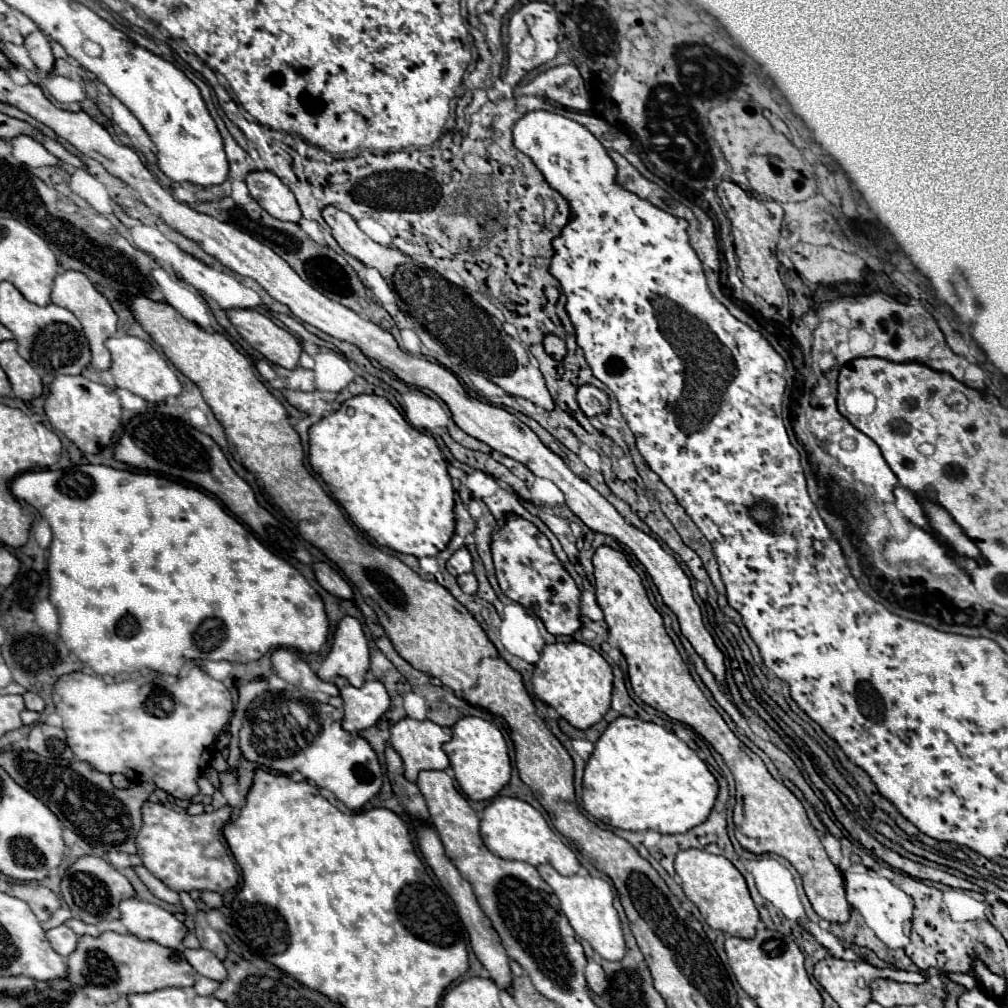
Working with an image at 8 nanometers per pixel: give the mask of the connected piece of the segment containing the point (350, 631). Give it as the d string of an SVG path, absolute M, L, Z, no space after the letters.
M343 617L337 625L331 651L329 651L327 659L321 663L321 667L317 671L317 677L323 679L323 681L331 681L333 677L341 675L353 687L361 687L363 681L365 681L365 675L367 675L367 669L369 669L369 647L367 647L367 639L363 635L361 623L355 617Z

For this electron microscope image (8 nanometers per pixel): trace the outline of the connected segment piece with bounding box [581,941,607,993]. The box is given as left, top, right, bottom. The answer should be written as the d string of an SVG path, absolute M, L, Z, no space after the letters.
M581 941L585 947L585 957L587 957L587 969L585 969L585 979L591 991L595 993L603 993L607 989L607 977L605 971L599 965L599 959L595 955L595 951L591 949L591 945L587 941Z

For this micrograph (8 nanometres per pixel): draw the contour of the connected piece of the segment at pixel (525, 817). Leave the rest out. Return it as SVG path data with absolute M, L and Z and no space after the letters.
M495 797L485 809L481 819L481 837L485 847L503 859L517 859L531 865L551 863L561 875L575 875L579 871L579 861L571 847L567 847L547 825L545 817L533 809L529 803L515 797Z

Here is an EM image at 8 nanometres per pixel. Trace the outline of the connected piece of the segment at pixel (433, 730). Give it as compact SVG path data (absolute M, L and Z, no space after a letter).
M405 717L391 727L389 745L401 755L401 759L405 763L405 777L409 781L417 781L417 773L423 769L447 769L449 767L449 759L447 759L445 751L441 749L443 743L447 743L449 739L451 739L451 735L437 723Z

